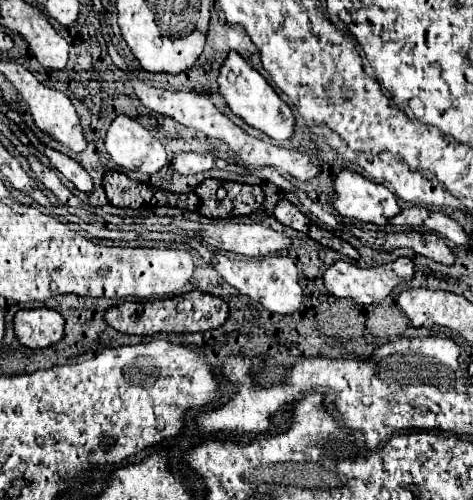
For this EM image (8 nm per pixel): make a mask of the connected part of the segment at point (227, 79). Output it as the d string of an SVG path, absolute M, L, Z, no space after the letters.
M236 51L228 53L226 61L220 67L218 85L220 85L220 95L226 99L232 113L242 117L250 127L266 133L268 137L272 137L276 141L286 141L292 137L294 117L292 117L290 107L278 97L278 93L272 89L272 85L240 53L236 53Z

